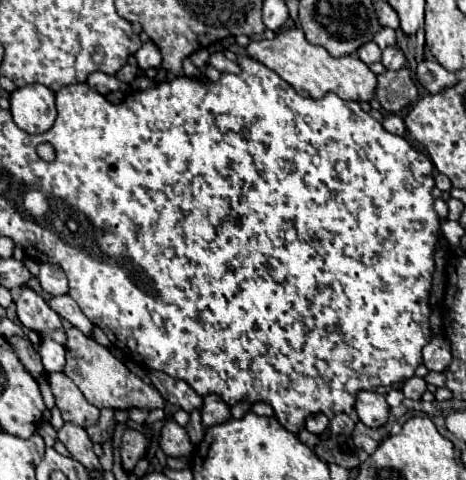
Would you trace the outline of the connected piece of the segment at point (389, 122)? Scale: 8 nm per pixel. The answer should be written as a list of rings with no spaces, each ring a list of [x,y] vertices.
[[[387,115],[383,121],[383,127],[395,135],[405,135],[405,123],[399,115]]]

